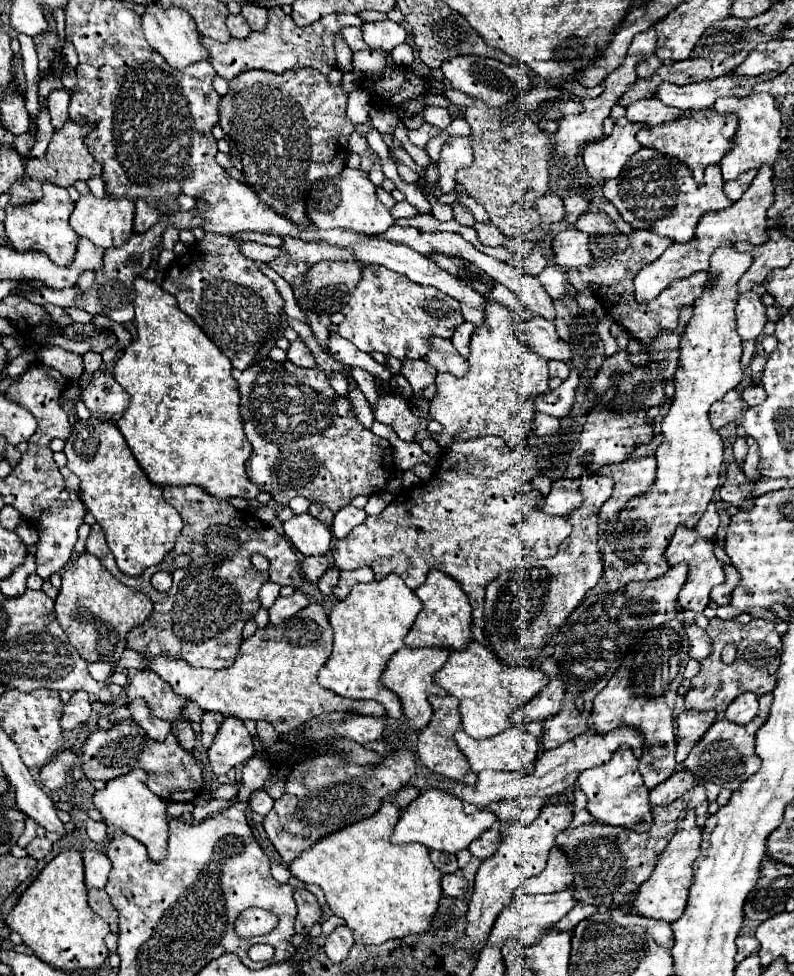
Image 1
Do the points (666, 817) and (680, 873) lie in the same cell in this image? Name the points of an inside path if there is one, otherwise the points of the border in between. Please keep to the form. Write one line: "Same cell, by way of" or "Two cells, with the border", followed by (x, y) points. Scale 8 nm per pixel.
Two cells, with the border (652, 871), (664, 853), (666, 846), (668, 846), (670, 840), (677, 832), (678, 816), (686, 808), (692, 808)

